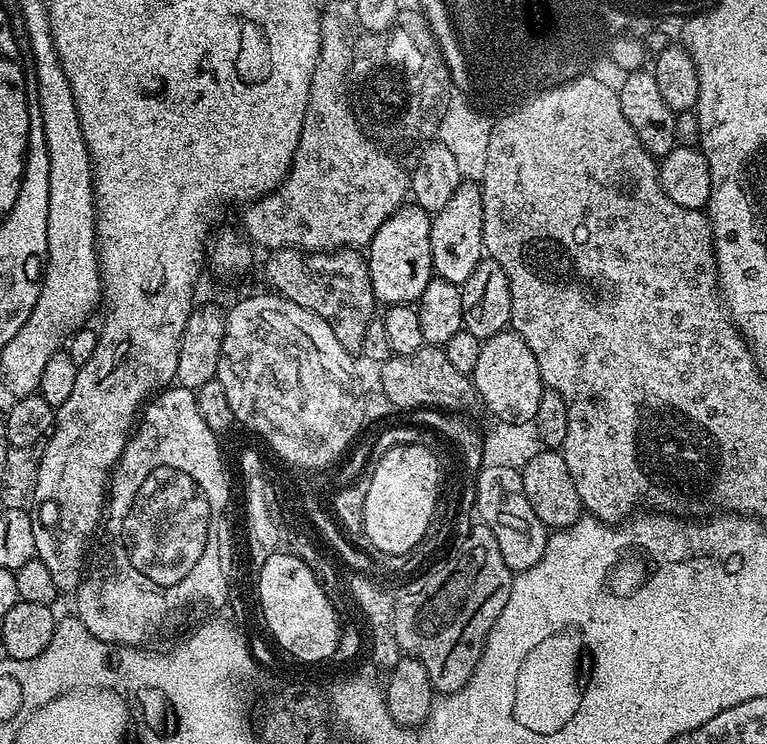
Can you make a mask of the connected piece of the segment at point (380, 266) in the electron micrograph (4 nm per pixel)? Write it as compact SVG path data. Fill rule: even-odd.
M401 206L374 234L366 249L372 289L381 305L410 304L419 301L422 290L434 279L430 254L432 216L415 206Z

